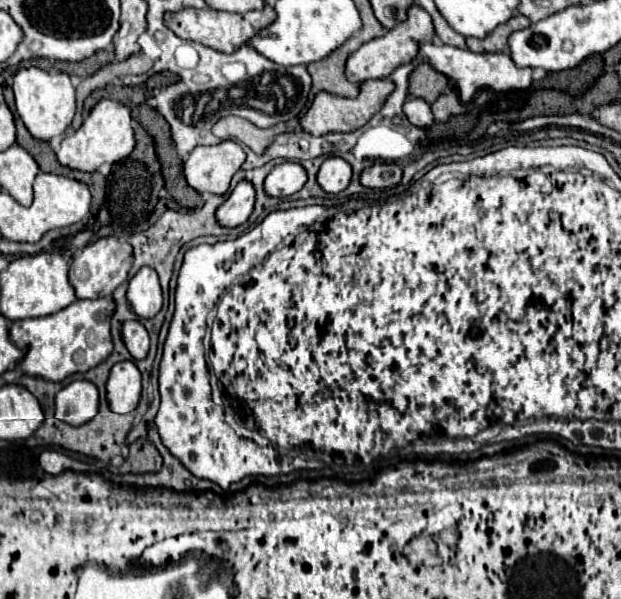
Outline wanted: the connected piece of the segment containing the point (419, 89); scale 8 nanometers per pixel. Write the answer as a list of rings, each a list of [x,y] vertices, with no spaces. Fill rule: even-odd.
[[[422,62],[410,74],[410,94],[414,98],[422,98],[428,104],[436,102],[436,98],[444,92],[446,84],[448,84],[448,78],[436,72],[428,62]]]

